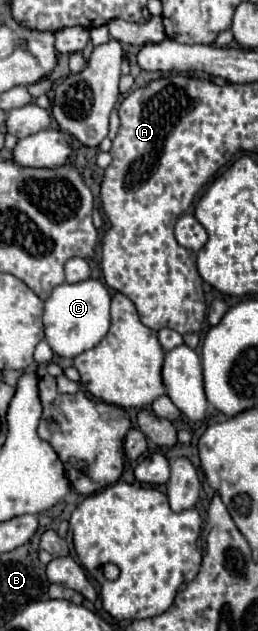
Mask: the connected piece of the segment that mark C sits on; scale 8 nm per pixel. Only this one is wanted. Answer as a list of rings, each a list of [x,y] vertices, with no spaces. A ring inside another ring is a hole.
[[[86,279],[80,283],[62,283],[54,287],[52,295],[44,305],[44,327],[46,343],[60,357],[76,357],[102,341],[110,327],[111,294],[108,287],[96,279]]]

